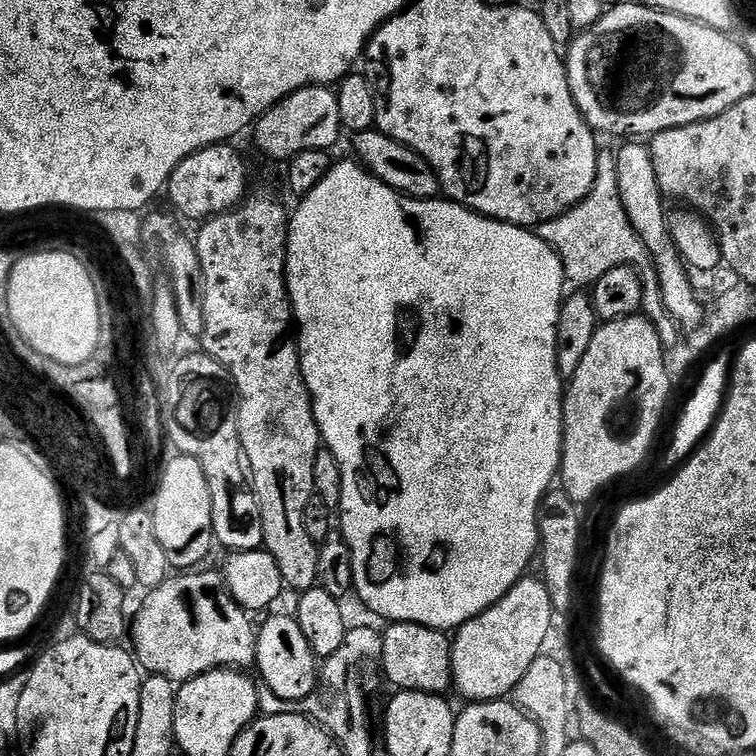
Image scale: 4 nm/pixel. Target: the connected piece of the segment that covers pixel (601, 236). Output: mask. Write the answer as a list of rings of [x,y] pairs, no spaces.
[[[602,148],[597,151],[595,182],[587,198],[558,219],[540,224],[536,233],[559,255],[563,266],[564,296],[572,296],[574,293],[589,289],[611,269],[634,267],[641,272],[643,282],[643,315],[658,330],[659,340],[662,341],[665,349],[672,350],[679,340],[681,342],[681,329],[674,323],[665,308],[665,303],[661,300],[660,280],[651,266],[651,256],[645,244],[630,226],[629,216],[622,206],[618,191],[617,162],[613,149]]]

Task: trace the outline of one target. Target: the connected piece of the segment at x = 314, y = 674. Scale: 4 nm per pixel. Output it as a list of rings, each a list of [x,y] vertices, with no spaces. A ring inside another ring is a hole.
[[[295,615],[272,616],[256,633],[256,663],[260,668],[259,679],[263,687],[283,700],[303,702],[318,688],[318,657],[310,650],[302,626],[298,626]]]

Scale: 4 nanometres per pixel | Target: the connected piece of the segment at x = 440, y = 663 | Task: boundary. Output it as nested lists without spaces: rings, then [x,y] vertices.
[[[392,622],[387,625],[388,629],[383,629],[382,635],[384,641],[382,642],[382,654],[380,655],[379,663],[384,664],[384,676],[392,684],[397,684],[395,687],[397,689],[403,690],[405,692],[431,692],[433,694],[444,694],[447,693],[453,687],[452,683],[452,672],[451,672],[451,650],[452,650],[452,640],[449,639],[447,635],[439,628],[431,628],[430,626],[422,626],[421,624],[402,624],[399,622]]]

